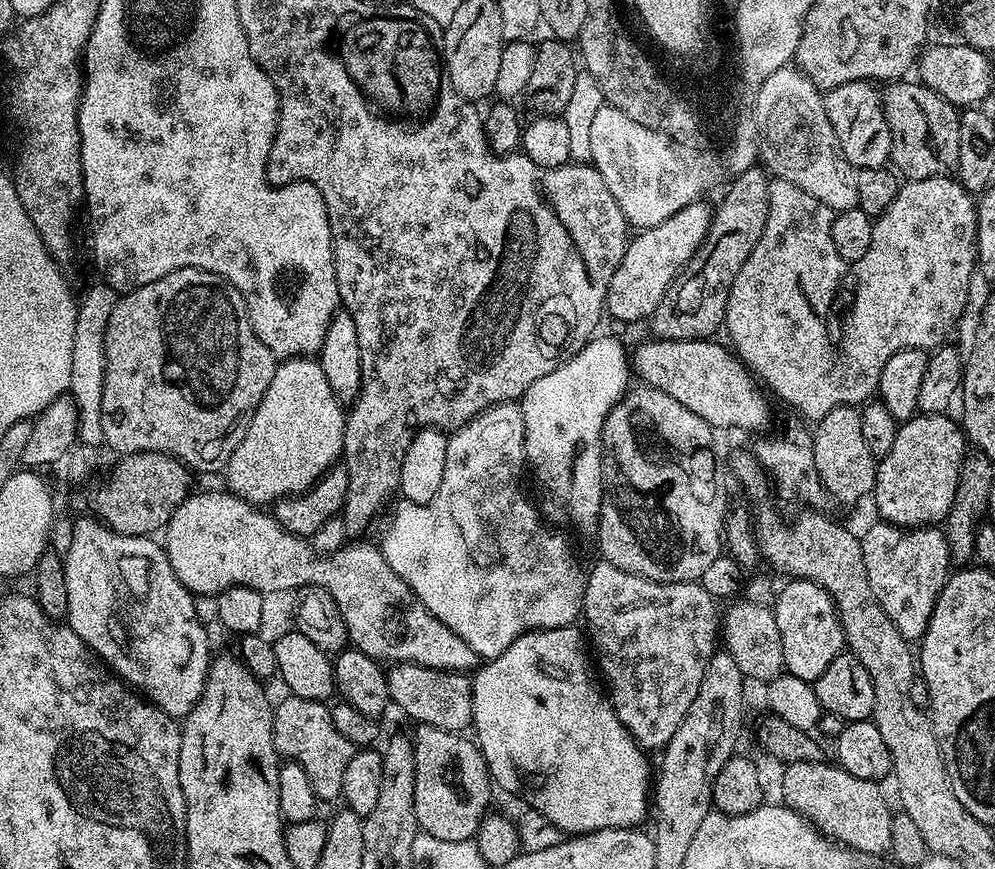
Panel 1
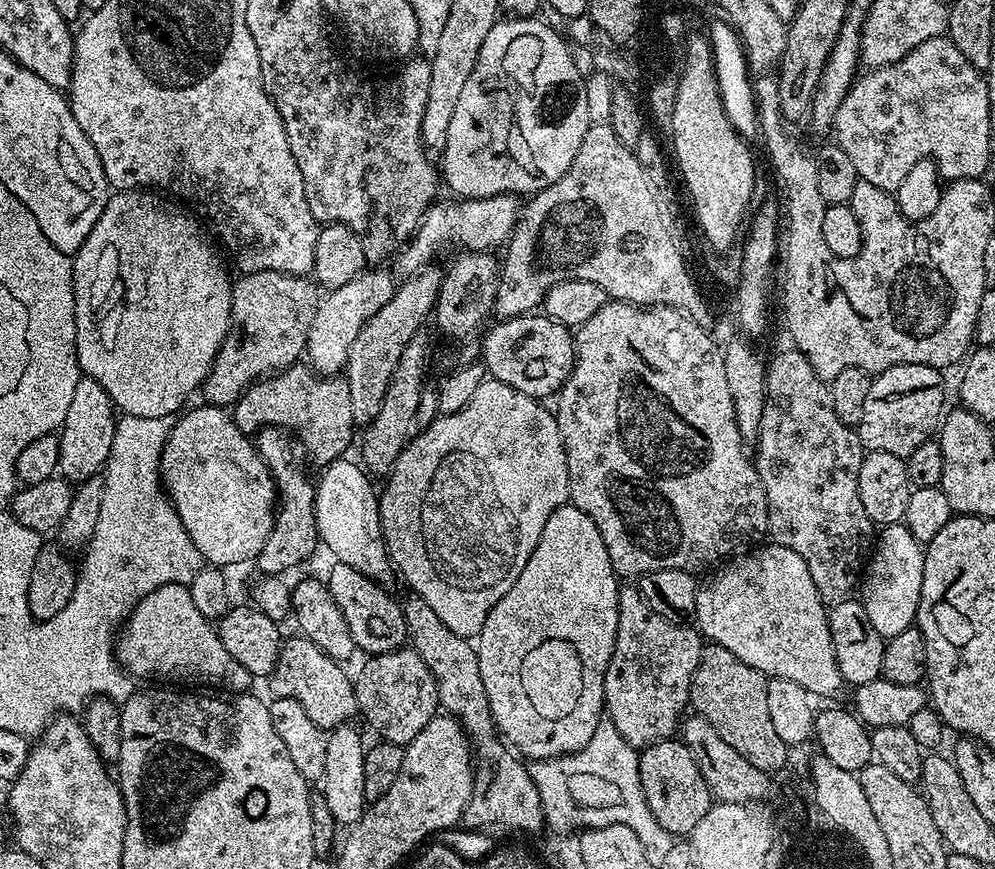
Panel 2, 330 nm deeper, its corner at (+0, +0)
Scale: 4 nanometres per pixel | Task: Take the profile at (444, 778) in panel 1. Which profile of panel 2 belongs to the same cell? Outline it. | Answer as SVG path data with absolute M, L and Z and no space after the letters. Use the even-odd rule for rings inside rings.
M299 634L293 635L293 640L285 639L280 646L278 654L278 662L274 666L270 677L272 683L273 697L281 696L282 698L294 698L294 702L298 702L298 706L302 706L302 710L306 710L306 715L314 722L314 726L331 730L349 723L348 720L353 715L357 715L356 707L356 689L350 676L343 672L341 665L335 660L331 660L326 654L322 654L322 650L318 650L318 646L314 646L314 642L310 642L306 636Z

